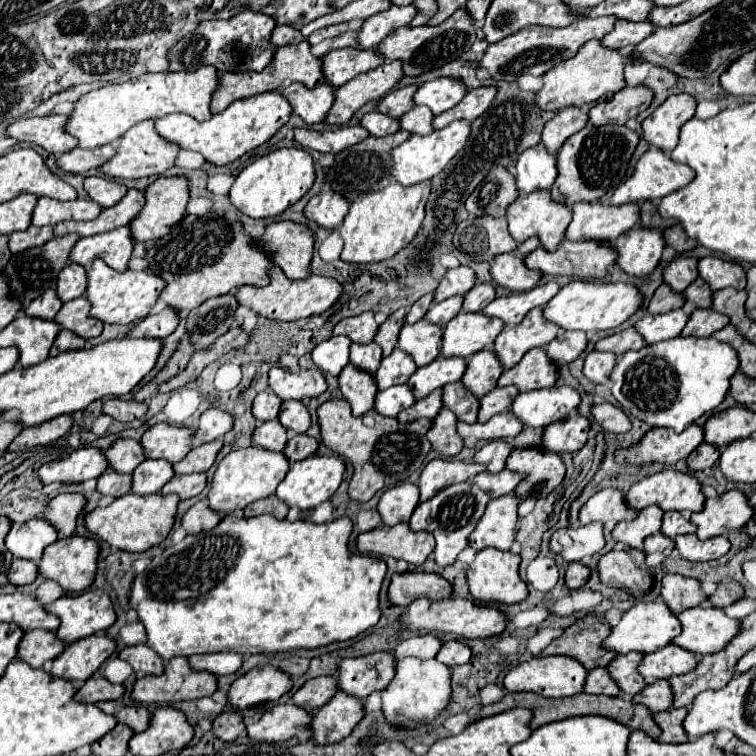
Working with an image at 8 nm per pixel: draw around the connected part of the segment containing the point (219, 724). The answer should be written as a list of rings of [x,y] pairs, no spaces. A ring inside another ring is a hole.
[[[225,710],[215,718],[213,732],[217,738],[225,742],[233,742],[239,734],[245,732],[245,722],[243,716],[237,710]]]

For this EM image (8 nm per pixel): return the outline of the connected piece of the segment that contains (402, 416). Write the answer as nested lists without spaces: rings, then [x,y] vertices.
[[[437,388],[435,392],[431,392],[427,398],[421,398],[417,400],[411,408],[405,408],[403,412],[399,412],[399,420],[401,422],[413,422],[413,420],[419,420],[419,418],[429,418],[433,420],[437,416],[437,412],[443,408],[443,402],[441,402],[441,396],[443,396],[443,388]]]

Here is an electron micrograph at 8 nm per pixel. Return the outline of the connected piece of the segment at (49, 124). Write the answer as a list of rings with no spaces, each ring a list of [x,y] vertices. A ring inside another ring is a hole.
[[[43,116],[17,120],[7,126],[7,136],[17,142],[33,142],[49,154],[63,154],[77,146],[77,140],[65,132],[67,116]]]

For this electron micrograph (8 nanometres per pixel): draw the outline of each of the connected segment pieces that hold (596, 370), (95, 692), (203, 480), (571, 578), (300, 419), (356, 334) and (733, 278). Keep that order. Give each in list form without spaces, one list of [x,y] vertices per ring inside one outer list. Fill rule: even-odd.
[[[593,350],[585,358],[583,374],[595,384],[607,384],[609,376],[611,376],[611,372],[615,368],[615,358],[617,356],[613,352],[597,352],[597,350]]]
[[[89,678],[75,694],[75,700],[95,704],[99,700],[119,700],[123,694],[123,684],[111,684],[107,678]]]
[[[197,472],[197,474],[185,474],[185,476],[175,476],[173,480],[169,480],[163,488],[161,494],[179,494],[181,500],[193,498],[197,496],[207,484],[207,474],[205,472]]]
[[[571,562],[569,568],[567,568],[567,574],[565,574],[565,584],[571,588],[571,590],[577,590],[581,588],[589,578],[589,568],[585,564],[579,564],[579,562]]]
[[[287,400],[287,402],[281,404],[279,422],[287,430],[293,430],[297,434],[303,434],[311,426],[311,416],[309,416],[309,412],[307,412],[307,408],[305,408],[303,402],[299,402],[299,400]]]
[[[363,312],[359,316],[341,320],[333,328],[333,334],[345,334],[351,338],[351,342],[373,342],[377,330],[379,330],[379,324],[375,322],[373,312]]]
[[[707,256],[699,260],[699,276],[707,280],[713,290],[721,290],[727,286],[743,290],[747,284],[747,274],[739,262],[729,262],[717,256]]]

